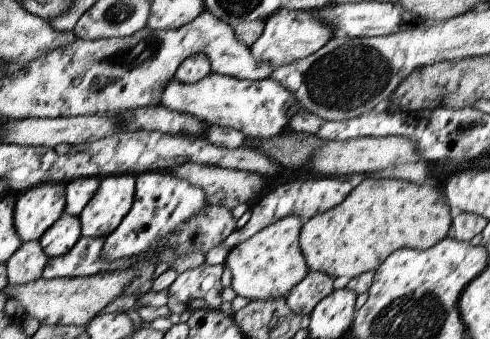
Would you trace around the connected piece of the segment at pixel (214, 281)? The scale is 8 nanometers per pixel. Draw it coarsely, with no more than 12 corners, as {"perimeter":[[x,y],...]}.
{"perimeter":[[206,261],[188,269],[168,288],[178,303],[202,298],[212,310],[222,304],[224,264]]}

